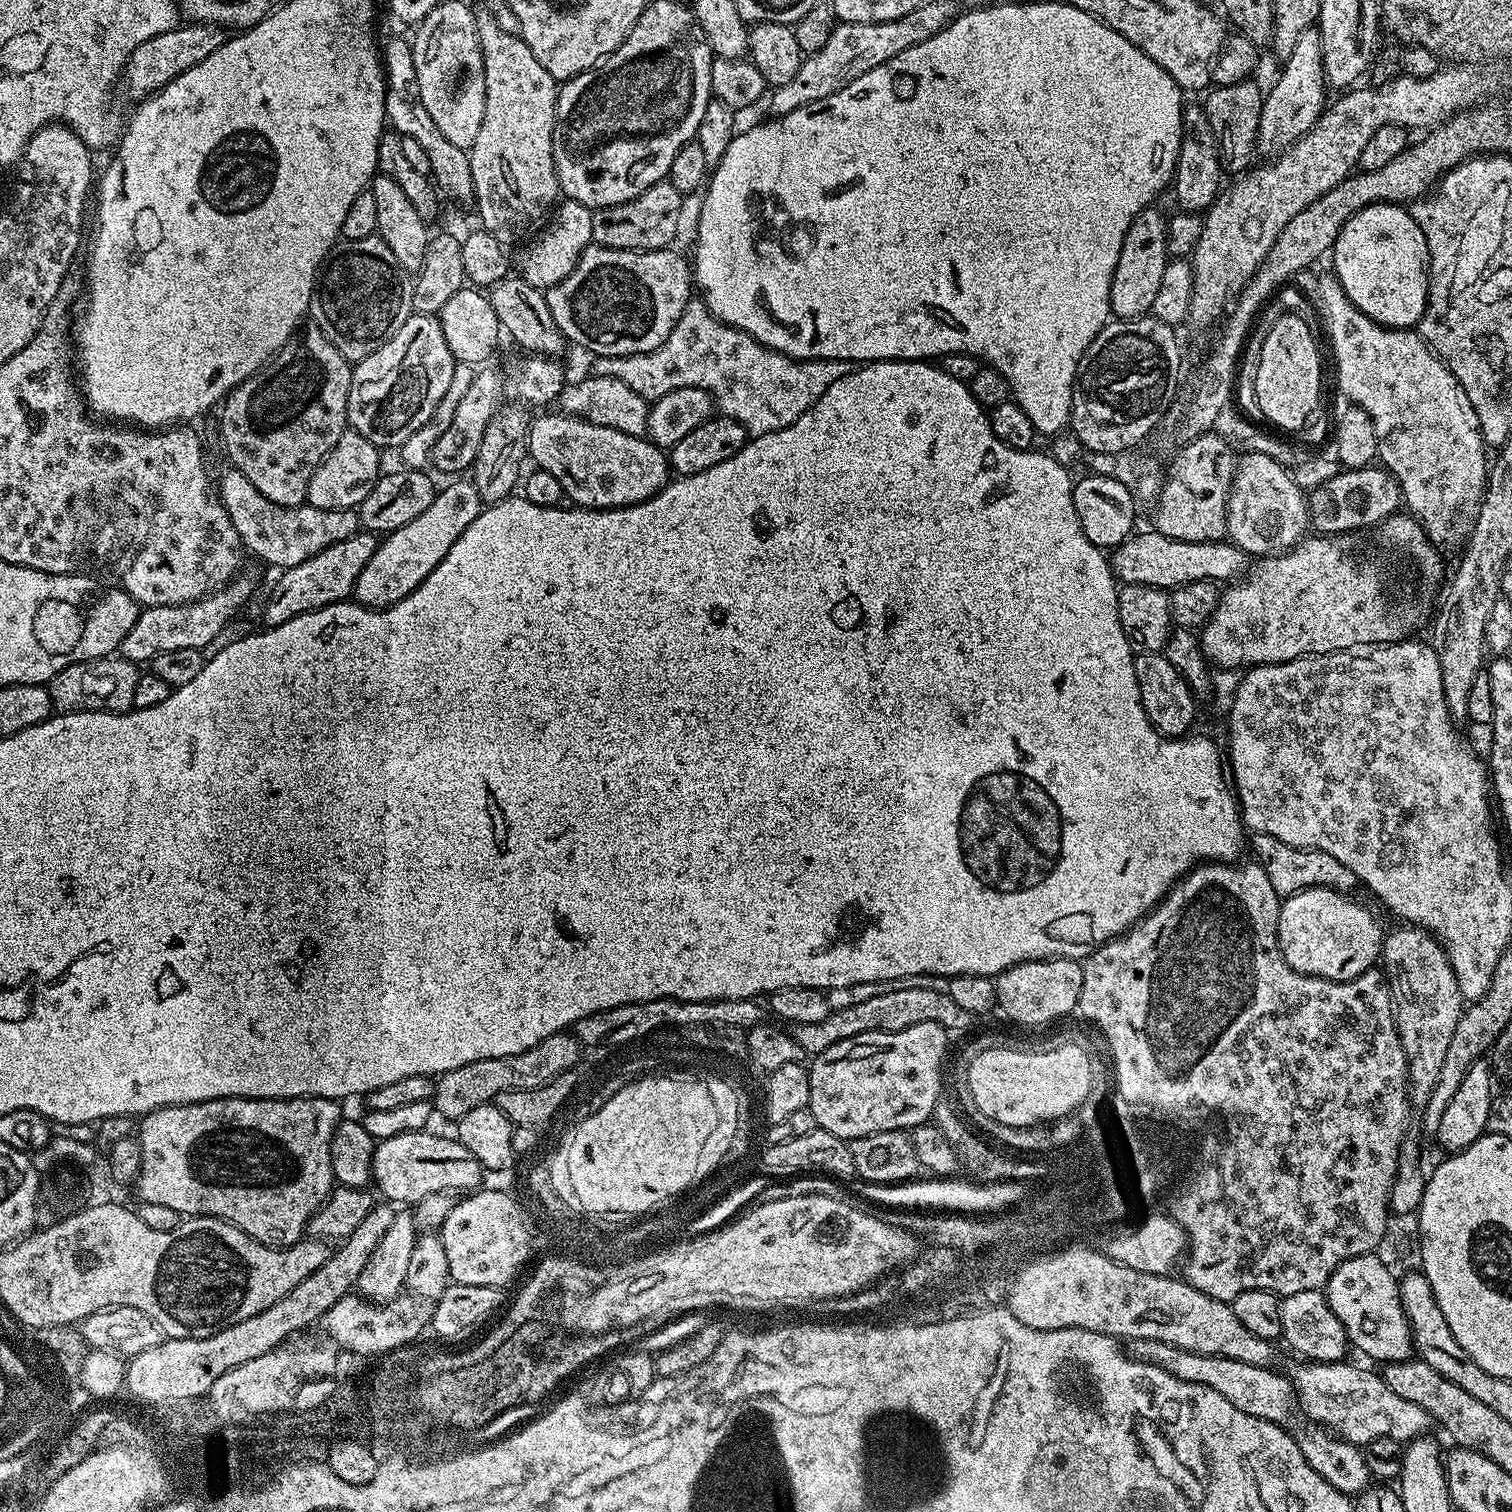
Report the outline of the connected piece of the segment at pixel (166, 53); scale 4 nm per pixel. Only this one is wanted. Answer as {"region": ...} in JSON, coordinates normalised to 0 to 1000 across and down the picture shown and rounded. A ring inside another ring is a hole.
{"region":[[[124,15],[117,17],[94,28],[89,36],[86,36],[85,42],[81,48],[81,56],[85,58],[85,61],[89,65],[97,65],[105,58],[109,58],[118,49],[126,46],[126,44],[131,44],[134,38],[139,38],[144,30],[149,26],[147,18],[137,15]]]}

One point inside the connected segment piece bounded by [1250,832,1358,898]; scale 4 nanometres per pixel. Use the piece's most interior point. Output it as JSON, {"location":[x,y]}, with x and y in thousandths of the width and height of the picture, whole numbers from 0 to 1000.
{"location":[854,575]}

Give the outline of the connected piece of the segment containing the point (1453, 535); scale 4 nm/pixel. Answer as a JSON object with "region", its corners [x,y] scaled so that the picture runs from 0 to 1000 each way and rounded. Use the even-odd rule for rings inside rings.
{"region":[[[876,181],[874,182],[874,185],[876,186],[876,188],[873,188],[873,193],[876,193],[876,212],[874,213],[874,217],[878,219],[878,225],[881,227],[881,235],[884,237],[884,254],[886,256],[887,261],[892,264],[891,267],[892,268],[903,271],[903,274],[906,274],[906,279],[909,279],[909,287],[911,287],[912,306],[917,310],[923,315],[923,318],[926,319],[926,327],[928,333],[930,334],[931,338],[936,341],[942,349],[942,353],[944,353],[944,358],[950,364],[956,364],[955,362],[968,363],[971,358],[971,354],[974,353],[974,349],[981,329],[981,322],[984,321],[985,302],[981,300],[983,294],[979,286],[978,274],[975,274],[975,269],[972,266],[970,258],[967,258],[967,253],[964,253],[964,250],[962,250],[962,247],[958,244],[957,241],[947,232],[944,226],[939,222],[938,219],[930,217],[917,217],[916,214],[909,213],[905,209],[899,206],[896,202],[896,200],[893,200],[890,192],[888,192],[888,189],[884,185],[883,182]]]}

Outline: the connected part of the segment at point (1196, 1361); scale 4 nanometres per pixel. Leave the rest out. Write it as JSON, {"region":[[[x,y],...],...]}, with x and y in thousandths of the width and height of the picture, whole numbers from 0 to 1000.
{"region":[[[761,885],[748,887],[747,894],[755,901],[765,902],[774,910],[780,910],[782,913],[789,913],[800,917],[800,919],[806,919],[806,922],[808,922],[811,927],[819,930],[821,935],[829,935],[829,938],[835,938],[837,940],[843,940],[846,944],[850,944],[856,951],[858,959],[861,959],[864,967],[866,967],[869,973],[874,975],[874,978],[877,978],[877,980],[880,980],[882,985],[894,991],[905,983],[906,976],[900,956],[888,952],[875,942],[871,942],[870,940],[865,938],[858,931],[857,918],[851,909],[841,907],[841,904],[827,903],[827,901],[792,896]]]}

